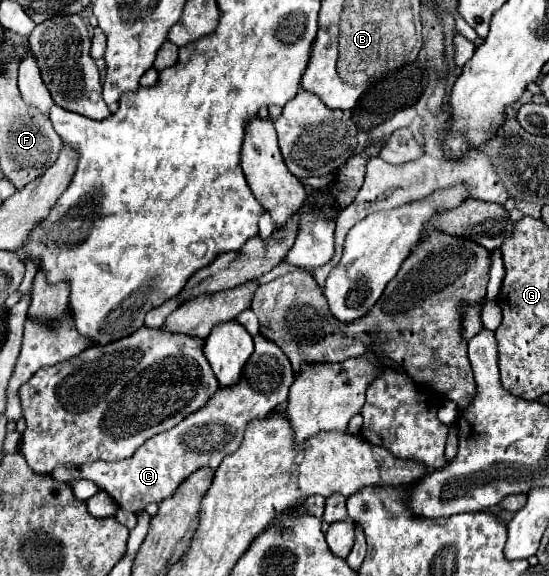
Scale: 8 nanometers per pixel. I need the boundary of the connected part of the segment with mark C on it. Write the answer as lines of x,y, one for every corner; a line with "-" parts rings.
257,335
255,337
255,353
249,357
241,383
233,387
221,387
215,397
197,413
191,413
181,425
169,429
169,433
161,433
151,437
125,461
95,461
83,465
59,465
53,469
51,477
61,483
71,483
77,479
93,481
101,491
109,493
113,501
131,513
141,513
149,503
161,503
171,497
175,489
197,469
209,467
217,471
219,463
235,453
235,449
243,441
243,433
253,419
265,419
273,413
281,403
287,401
289,387
295,375
285,353
269,339

